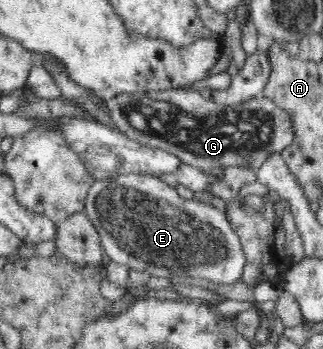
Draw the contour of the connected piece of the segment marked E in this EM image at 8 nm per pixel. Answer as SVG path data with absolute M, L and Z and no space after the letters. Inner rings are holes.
M118 174L96 181L87 191L84 212L98 231L107 261L144 271L150 276L217 278L238 282L246 264L240 237L218 208L193 199L183 199L150 174Z

